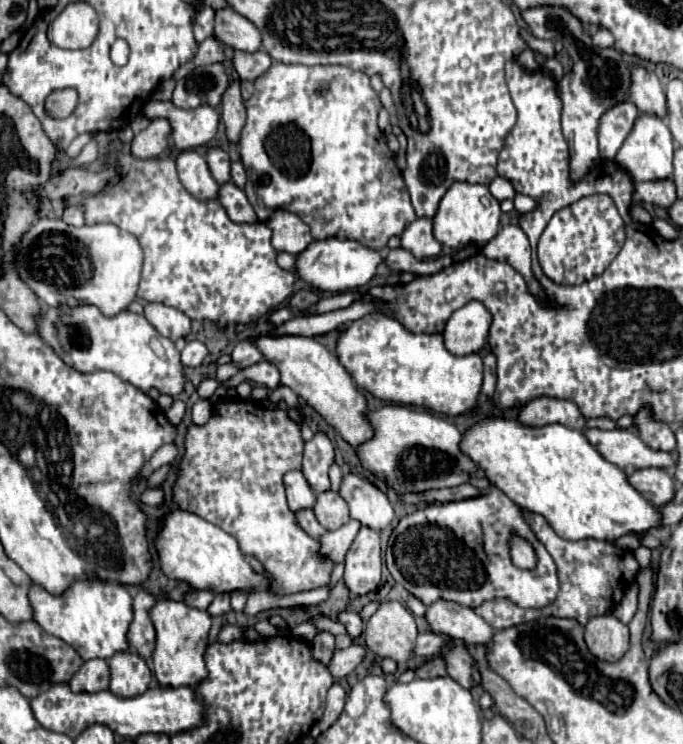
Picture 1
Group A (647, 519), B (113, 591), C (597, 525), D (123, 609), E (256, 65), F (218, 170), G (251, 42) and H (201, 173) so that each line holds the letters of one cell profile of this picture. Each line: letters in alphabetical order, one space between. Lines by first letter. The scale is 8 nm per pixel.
A C
B D
E
F
G
H

